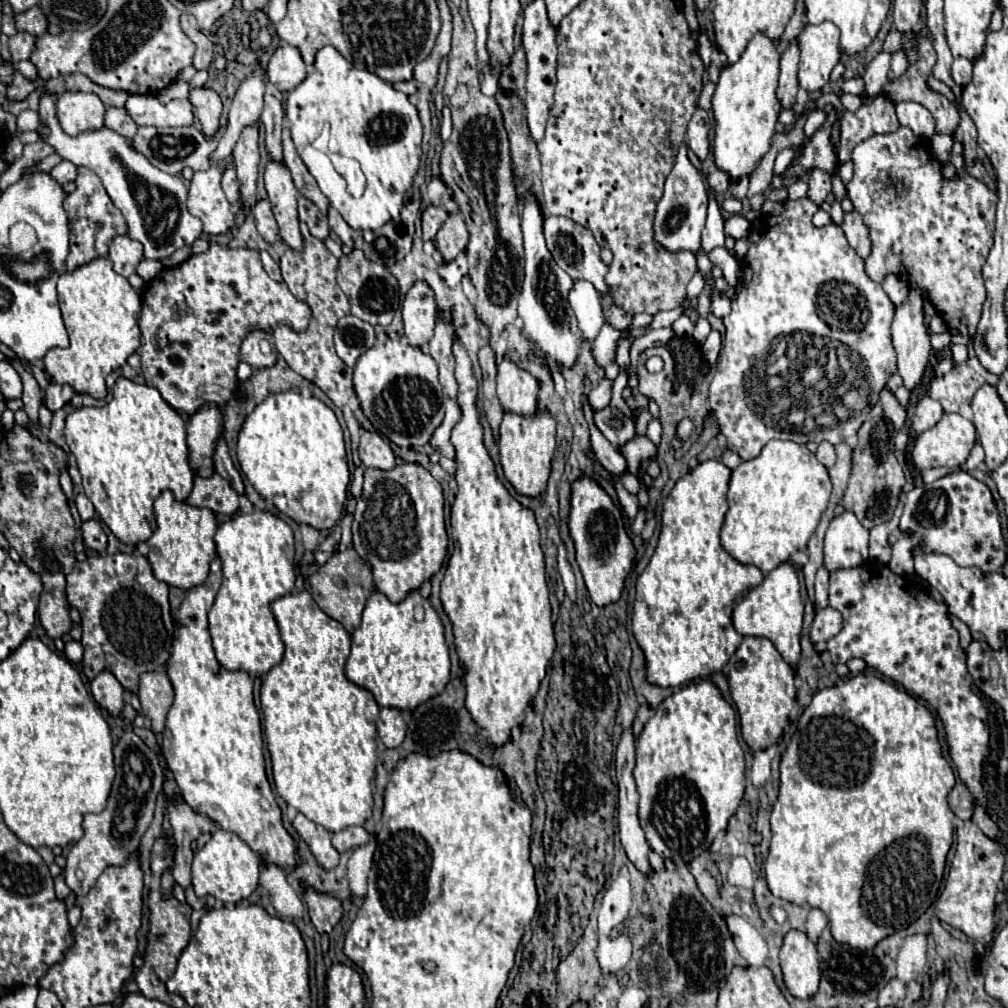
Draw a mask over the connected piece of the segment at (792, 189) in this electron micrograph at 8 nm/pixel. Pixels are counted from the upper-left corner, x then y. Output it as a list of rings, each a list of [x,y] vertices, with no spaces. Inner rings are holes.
[[[805,180],[793,182],[793,184],[787,188],[787,192],[789,192],[787,200],[799,200],[799,198],[803,198],[803,196],[807,194],[807,182],[805,182]]]

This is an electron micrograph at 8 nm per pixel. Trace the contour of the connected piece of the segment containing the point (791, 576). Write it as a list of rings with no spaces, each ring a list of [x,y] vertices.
[[[783,562],[775,570],[765,574],[763,582],[759,586],[751,588],[741,598],[741,602],[733,608],[735,630],[743,636],[751,634],[751,636],[769,638],[791,666],[795,666],[801,656],[801,648],[799,648],[801,622],[803,622],[803,600],[801,600],[801,592],[799,592],[797,566],[791,562]]]

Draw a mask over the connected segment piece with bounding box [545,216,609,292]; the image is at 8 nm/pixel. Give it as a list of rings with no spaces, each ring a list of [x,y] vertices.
[[[547,216],[545,218],[545,240],[547,240],[547,248],[551,250],[555,262],[571,276],[571,278],[581,278],[581,280],[587,280],[591,282],[597,290],[603,290],[607,292],[607,286],[603,282],[605,274],[607,274],[607,266],[601,262],[599,258],[599,244],[595,242],[593,234],[577,224],[577,222],[571,222],[571,218],[563,218],[563,216]]]

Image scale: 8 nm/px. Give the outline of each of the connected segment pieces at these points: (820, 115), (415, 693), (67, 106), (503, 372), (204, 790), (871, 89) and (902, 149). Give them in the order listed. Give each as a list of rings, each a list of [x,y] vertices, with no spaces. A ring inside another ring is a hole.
[[[813,110],[809,116],[807,116],[807,122],[805,122],[805,134],[811,136],[823,122],[825,122],[825,112],[823,110]]]
[[[375,590],[367,598],[363,620],[351,634],[351,640],[351,654],[345,664],[345,674],[357,686],[367,688],[379,706],[415,710],[415,706],[437,696],[449,682],[451,664],[443,622],[419,590],[411,590],[397,604]],[[417,604],[425,610],[425,618],[421,622],[415,620]]]
[[[63,92],[57,100],[57,118],[69,136],[97,130],[103,126],[105,106],[97,94]]]
[[[503,358],[497,374],[497,396],[503,410],[529,416],[537,408],[537,390],[539,382],[517,366],[511,358]]]
[[[215,558],[205,584],[191,588],[175,614],[175,624],[179,628],[179,634],[173,640],[171,658],[167,666],[167,676],[175,690],[175,702],[169,708],[167,724],[163,730],[163,752],[169,768],[175,772],[175,780],[181,788],[183,798],[191,808],[213,818],[219,824],[219,828],[237,834],[261,858],[277,864],[279,868],[293,868],[297,864],[297,854],[295,854],[297,848],[293,838],[283,828],[281,810],[273,798],[269,780],[265,776],[263,736],[261,736],[259,712],[253,702],[253,680],[243,670],[231,672],[223,668],[217,662],[211,646],[207,612],[213,606],[219,586],[221,586],[221,560]]]
[[[879,52],[867,66],[863,80],[865,80],[865,94],[863,102],[871,102],[875,96],[881,94],[883,84],[887,82],[887,72],[891,66],[891,54],[889,52]]]
[[[899,128],[893,134],[871,136],[857,144],[851,152],[853,178],[847,184],[847,196],[869,228],[873,242],[873,250],[865,260],[865,272],[875,282],[883,282],[887,274],[897,274],[909,286],[923,288],[947,324],[965,336],[975,336],[985,302],[981,268],[993,246],[997,194],[969,174],[961,174],[959,180],[945,180],[941,176],[943,164],[935,160],[925,144],[929,142],[915,136],[909,128]]]

